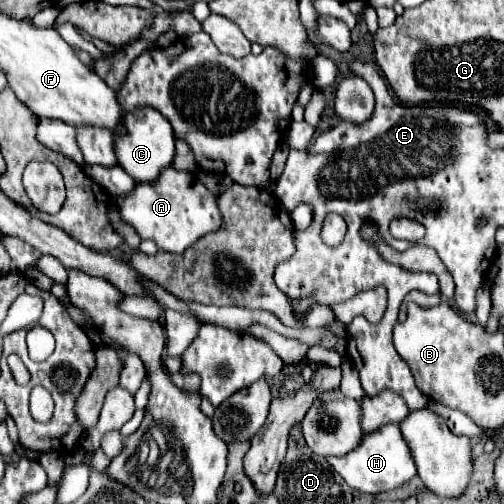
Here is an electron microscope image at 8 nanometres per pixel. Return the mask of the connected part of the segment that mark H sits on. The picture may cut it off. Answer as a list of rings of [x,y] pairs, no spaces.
[[[389,424],[383,426],[383,430],[377,430],[377,434],[367,434],[361,446],[357,446],[357,450],[345,456],[327,456],[327,462],[353,490],[365,494],[381,494],[395,490],[417,476],[413,454],[401,434],[399,424]]]

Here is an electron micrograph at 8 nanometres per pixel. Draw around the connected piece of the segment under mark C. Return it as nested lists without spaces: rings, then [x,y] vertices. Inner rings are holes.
[[[141,106],[129,114],[125,114],[125,138],[117,140],[117,156],[121,168],[135,180],[135,182],[155,182],[163,168],[169,168],[175,158],[175,136],[169,122],[157,110],[149,106]]]

